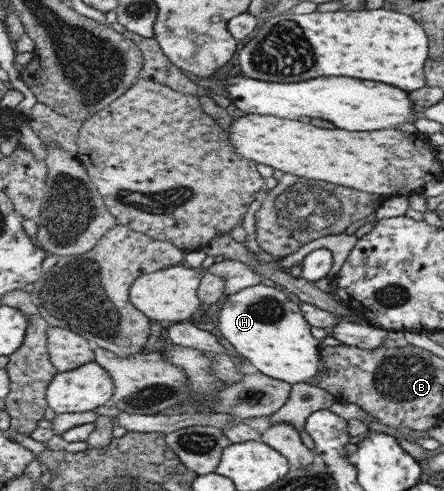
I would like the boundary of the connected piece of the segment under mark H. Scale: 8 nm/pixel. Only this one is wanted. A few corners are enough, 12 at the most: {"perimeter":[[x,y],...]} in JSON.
{"perimeter":[[268,282],[227,295],[216,330],[259,373],[317,374],[320,345]]}

